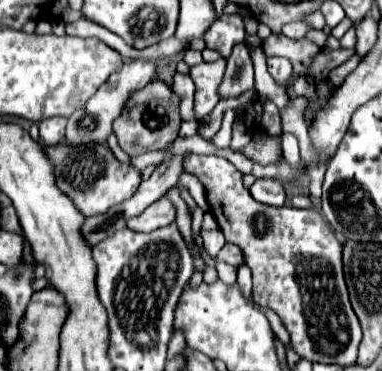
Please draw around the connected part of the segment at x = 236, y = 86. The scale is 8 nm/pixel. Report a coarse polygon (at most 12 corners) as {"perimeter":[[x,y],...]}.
{"perimeter":[[245,43],[233,47],[221,97],[253,87],[253,63]]}

